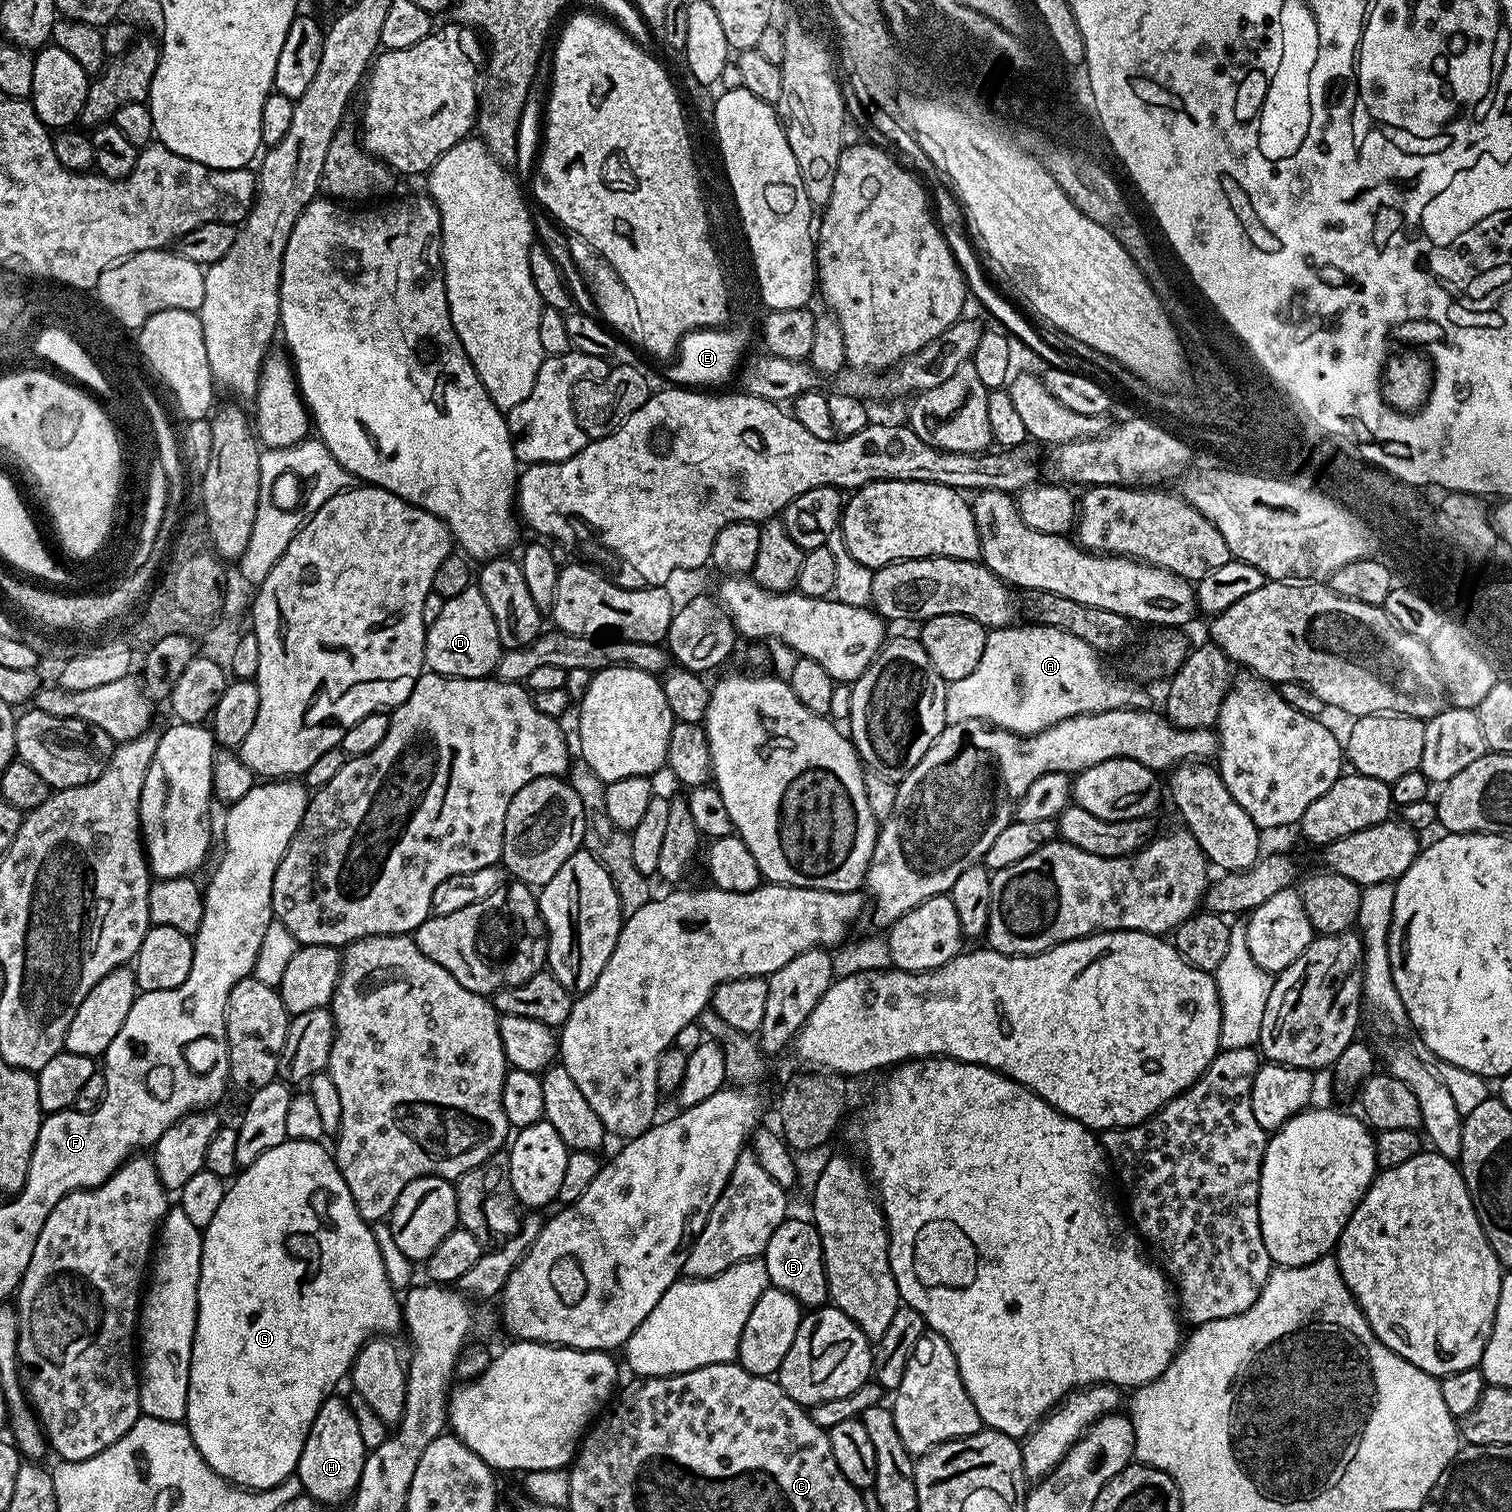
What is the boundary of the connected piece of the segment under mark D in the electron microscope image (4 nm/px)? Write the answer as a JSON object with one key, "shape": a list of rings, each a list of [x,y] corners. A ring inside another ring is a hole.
{"shape":[[[473,586],[454,594],[444,601],[438,618],[427,625],[424,634],[424,662],[431,671],[443,676],[461,676],[463,680],[488,678],[495,673],[502,655],[498,626],[494,626],[494,614],[486,606],[479,587]]]}

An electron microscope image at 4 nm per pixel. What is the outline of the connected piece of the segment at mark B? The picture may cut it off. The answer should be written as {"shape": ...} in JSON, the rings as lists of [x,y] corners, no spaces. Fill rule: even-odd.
{"shape":[[[785,1218],[778,1226],[778,1230],[774,1230],[774,1234],[770,1234],[770,1242],[766,1242],[766,1250],[762,1259],[766,1266],[769,1285],[778,1290],[786,1290],[805,1309],[823,1308],[829,1303],[829,1298],[826,1270],[824,1269],[824,1259],[822,1258],[822,1238],[818,1238],[818,1230],[811,1219],[792,1219]]]}

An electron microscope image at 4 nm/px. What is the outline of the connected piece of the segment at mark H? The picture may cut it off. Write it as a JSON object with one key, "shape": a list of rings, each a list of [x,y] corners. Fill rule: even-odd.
{"shape":[[[333,1394],[322,1402],[314,1422],[308,1428],[308,1437],[302,1446],[300,1461],[296,1464],[295,1475],[300,1477],[301,1489],[317,1504],[340,1504],[351,1501],[362,1478],[362,1466],[366,1449],[358,1422],[347,1399]]]}

